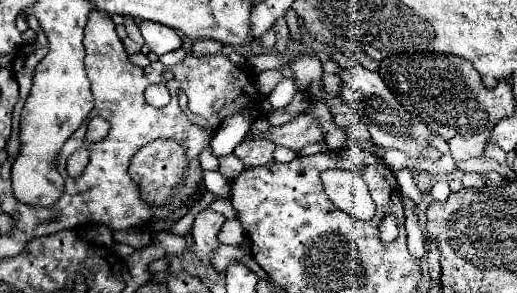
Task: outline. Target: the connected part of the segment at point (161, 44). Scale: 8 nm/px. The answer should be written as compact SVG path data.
M142 21L140 23L140 31L146 39L146 45L152 49L152 53L156 55L164 55L168 51L176 51L184 45L184 39L180 37L178 31L158 25L158 23L150 23L150 21Z

